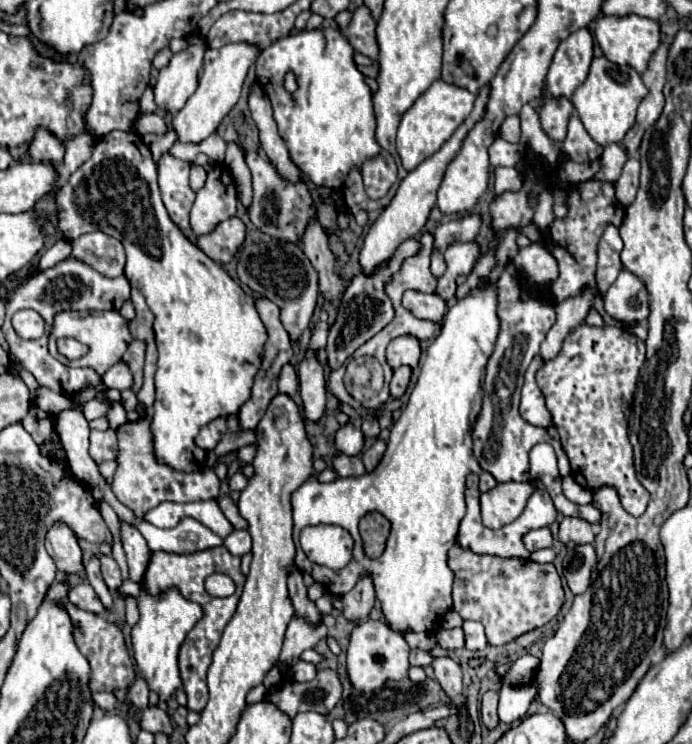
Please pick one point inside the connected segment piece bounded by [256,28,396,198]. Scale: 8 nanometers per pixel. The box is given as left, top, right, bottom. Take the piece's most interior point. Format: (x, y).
(334, 129)

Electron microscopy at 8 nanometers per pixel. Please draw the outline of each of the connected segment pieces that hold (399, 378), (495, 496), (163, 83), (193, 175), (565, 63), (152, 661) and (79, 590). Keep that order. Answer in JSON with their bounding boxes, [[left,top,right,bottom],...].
[[390,366,412,398],[480,482,534,528],[154,34,206,112],[190,166,206,190],[546,28,592,98],[132,586,202,700],[70,582,104,616]]

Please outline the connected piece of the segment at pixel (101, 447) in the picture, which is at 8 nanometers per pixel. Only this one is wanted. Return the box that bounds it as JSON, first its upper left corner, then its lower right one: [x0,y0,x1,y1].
[90,430,118,466]

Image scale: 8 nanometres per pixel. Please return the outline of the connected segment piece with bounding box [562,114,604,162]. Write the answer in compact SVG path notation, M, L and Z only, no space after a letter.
M574 114L568 124L568 136L562 144L564 156L574 162L588 162L588 160L600 158L602 150L604 148L592 140L592 136L586 132L582 120Z

